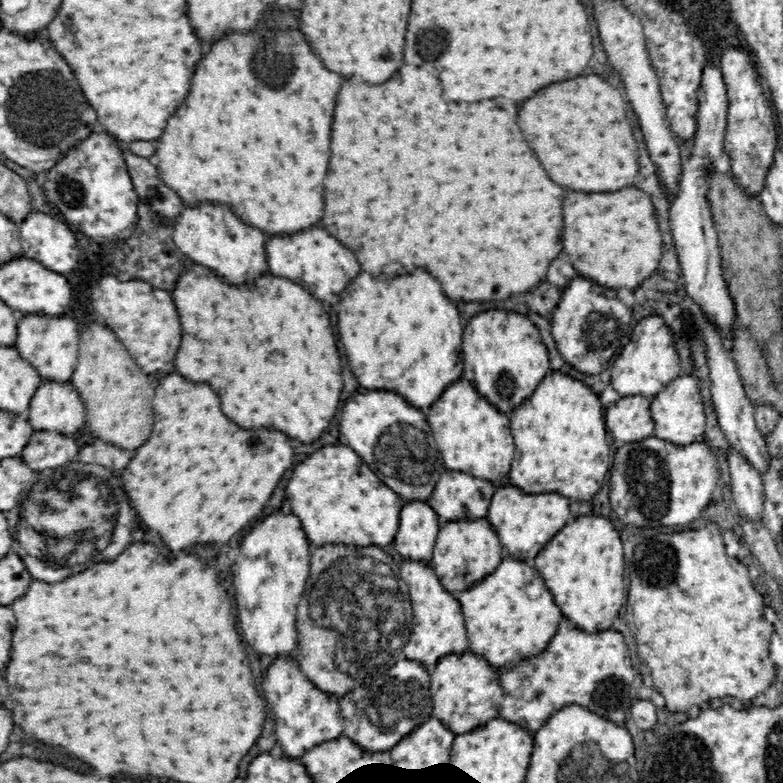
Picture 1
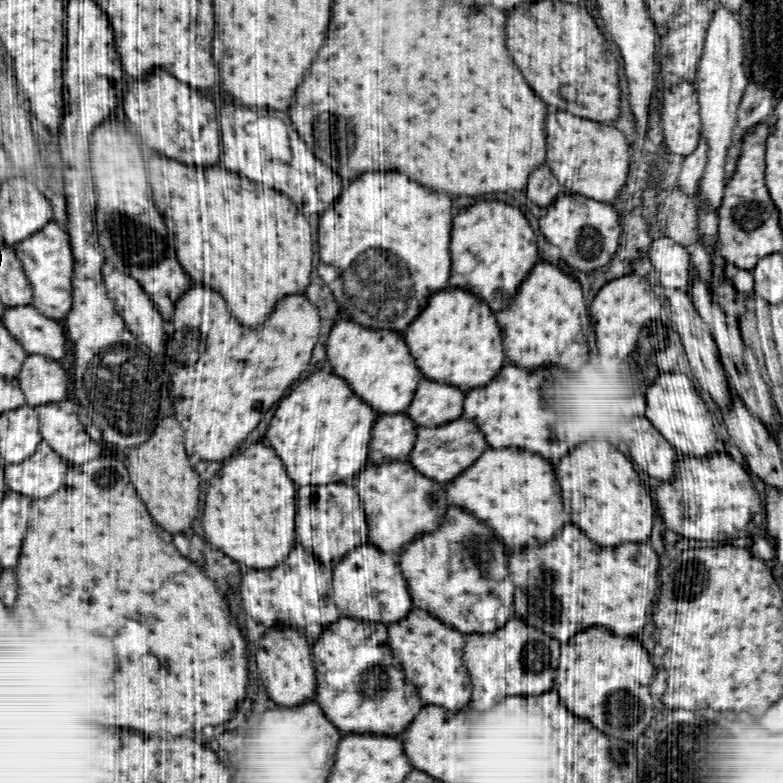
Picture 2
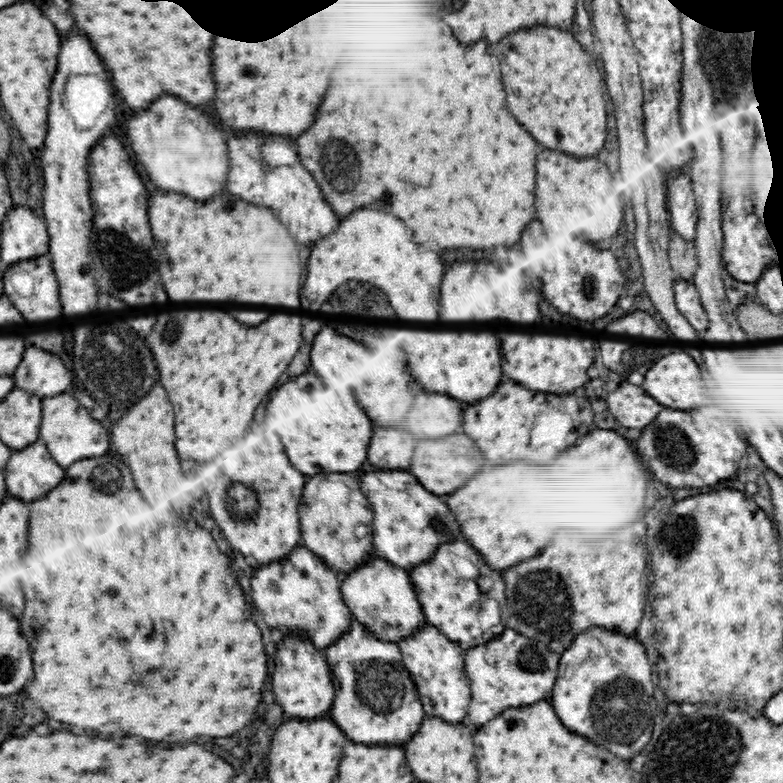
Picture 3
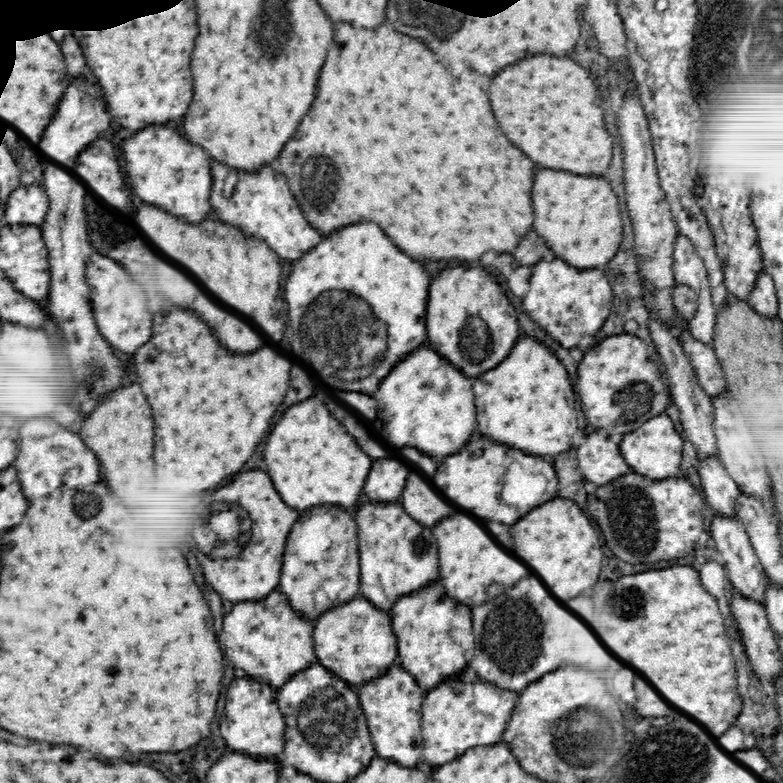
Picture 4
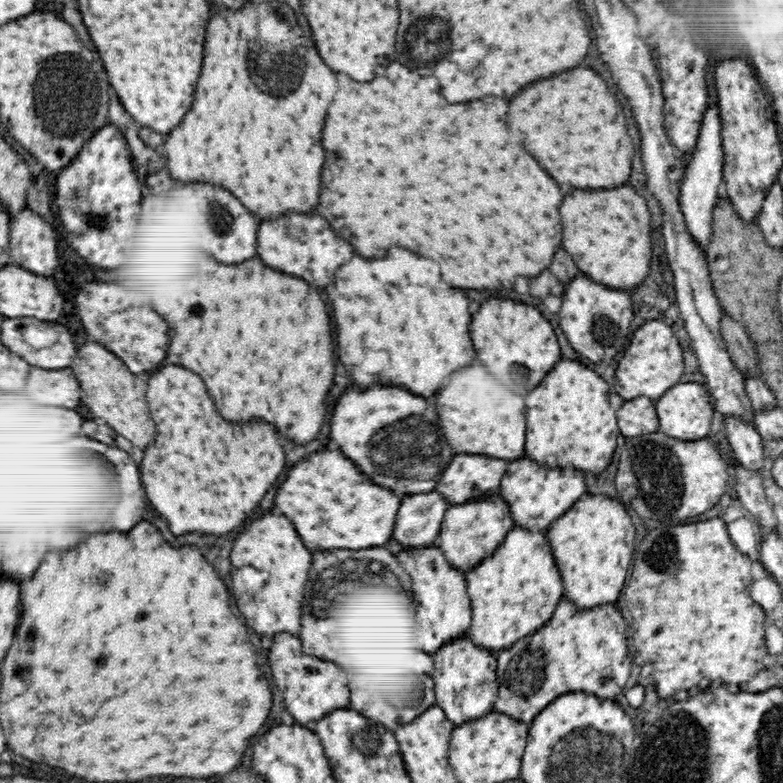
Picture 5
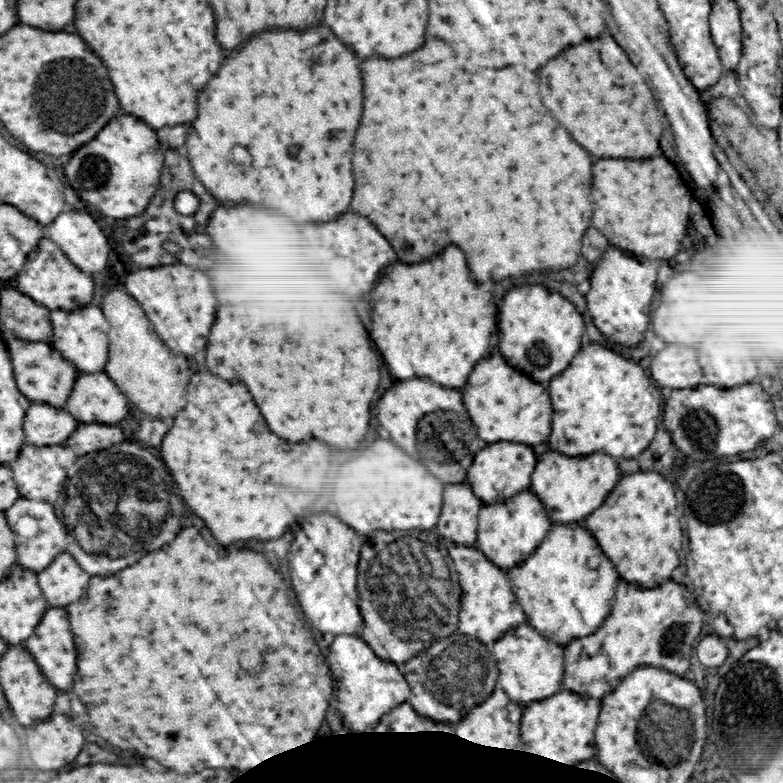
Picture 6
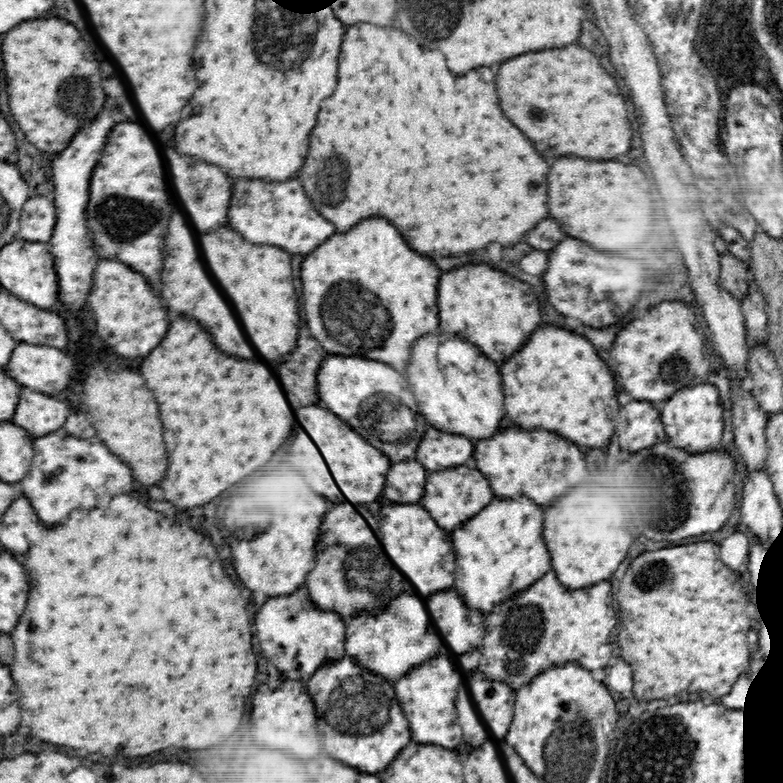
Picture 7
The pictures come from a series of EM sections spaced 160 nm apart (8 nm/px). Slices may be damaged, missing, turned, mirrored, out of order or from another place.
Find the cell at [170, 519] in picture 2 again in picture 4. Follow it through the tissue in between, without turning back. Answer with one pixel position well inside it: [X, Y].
[120, 432]

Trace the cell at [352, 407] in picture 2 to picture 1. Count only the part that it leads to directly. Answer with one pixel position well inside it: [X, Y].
[339, 499]

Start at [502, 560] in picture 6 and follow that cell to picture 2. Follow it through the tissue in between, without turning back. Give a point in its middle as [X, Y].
[443, 453]

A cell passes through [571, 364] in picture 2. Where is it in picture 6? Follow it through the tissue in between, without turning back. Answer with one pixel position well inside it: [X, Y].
[604, 404]

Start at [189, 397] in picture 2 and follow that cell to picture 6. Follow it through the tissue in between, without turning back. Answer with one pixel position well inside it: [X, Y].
[223, 459]

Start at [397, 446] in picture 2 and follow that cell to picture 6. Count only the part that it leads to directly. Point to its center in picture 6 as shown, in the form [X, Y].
[459, 523]

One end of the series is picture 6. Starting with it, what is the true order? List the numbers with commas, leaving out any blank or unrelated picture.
6, 1, 5, 7, 4, 3, 2

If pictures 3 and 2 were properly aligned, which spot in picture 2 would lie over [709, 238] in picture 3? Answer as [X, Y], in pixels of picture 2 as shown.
[709, 217]

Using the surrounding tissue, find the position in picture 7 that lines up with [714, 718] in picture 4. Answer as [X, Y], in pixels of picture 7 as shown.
[722, 682]

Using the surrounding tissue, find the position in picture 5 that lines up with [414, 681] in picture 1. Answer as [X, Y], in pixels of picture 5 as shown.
[417, 679]

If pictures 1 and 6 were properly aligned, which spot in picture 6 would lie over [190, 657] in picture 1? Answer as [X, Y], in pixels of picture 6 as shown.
[252, 633]

